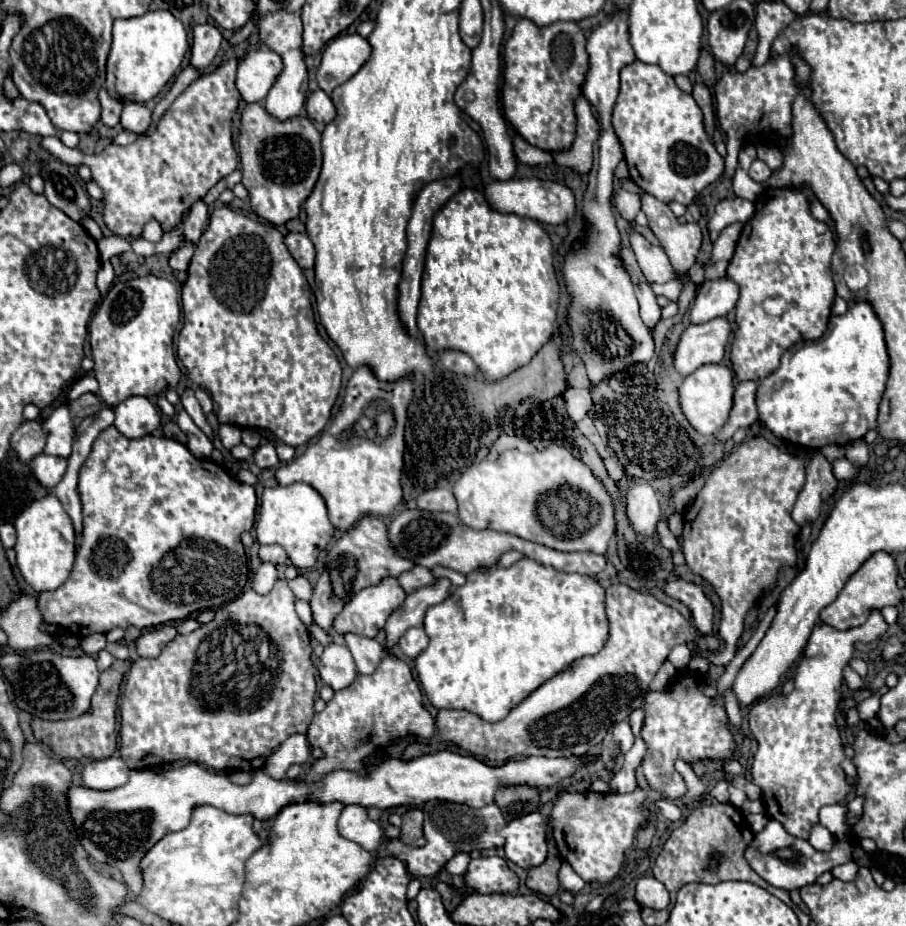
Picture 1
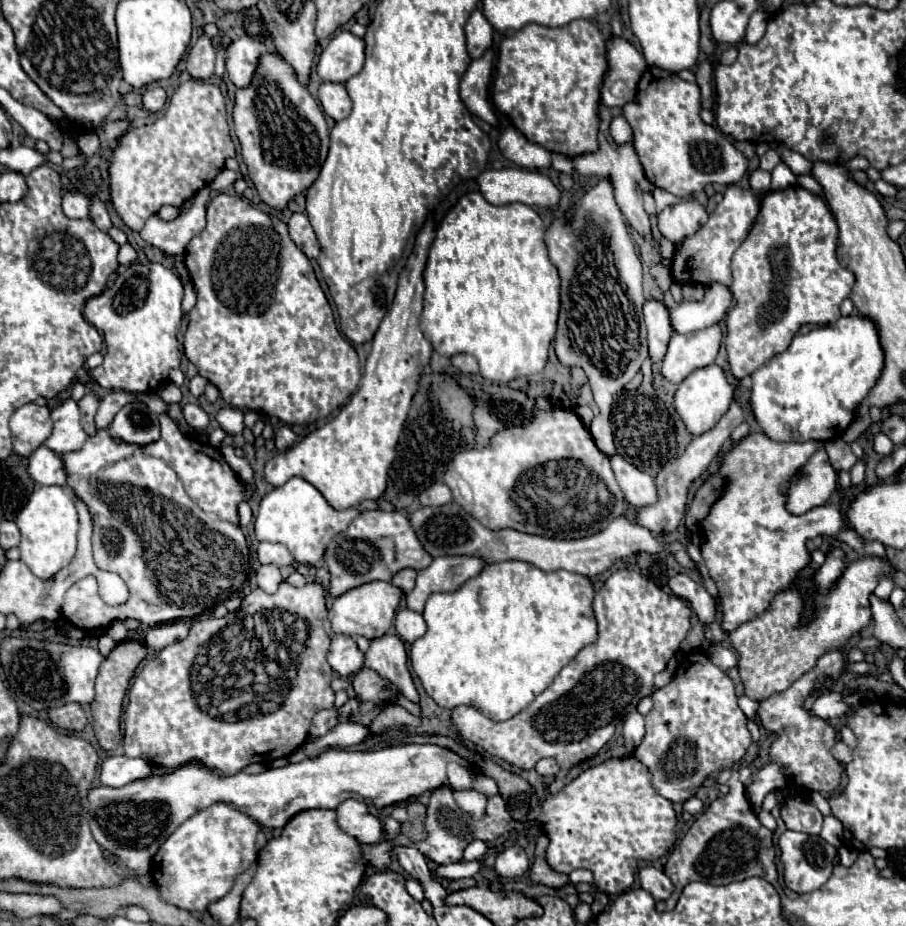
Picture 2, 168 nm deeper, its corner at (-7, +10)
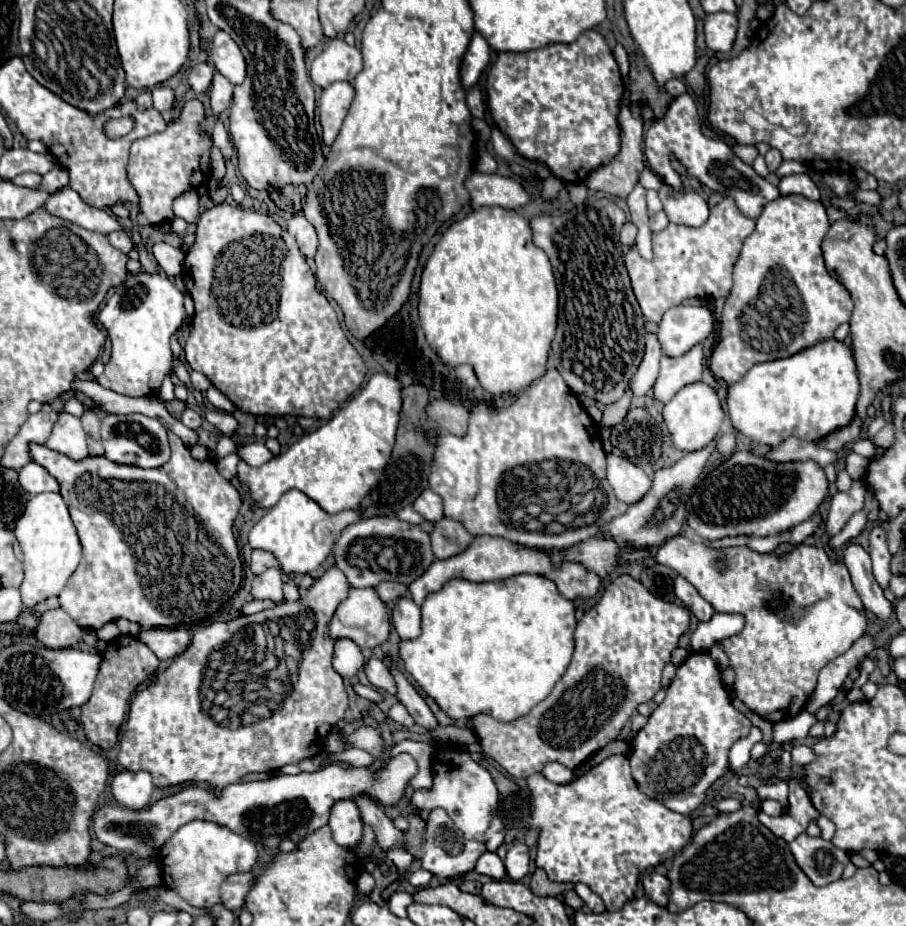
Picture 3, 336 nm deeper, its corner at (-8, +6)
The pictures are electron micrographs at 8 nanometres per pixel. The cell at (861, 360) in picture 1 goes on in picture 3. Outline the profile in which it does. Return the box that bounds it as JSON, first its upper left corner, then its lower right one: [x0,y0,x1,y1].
[726,337,860,447]

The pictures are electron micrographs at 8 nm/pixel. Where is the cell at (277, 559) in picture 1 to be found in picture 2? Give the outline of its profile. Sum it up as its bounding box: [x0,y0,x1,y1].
[257,543,293,567]

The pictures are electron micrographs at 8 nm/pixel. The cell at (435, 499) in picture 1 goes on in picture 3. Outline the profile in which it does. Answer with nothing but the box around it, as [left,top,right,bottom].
[412,489,444,523]

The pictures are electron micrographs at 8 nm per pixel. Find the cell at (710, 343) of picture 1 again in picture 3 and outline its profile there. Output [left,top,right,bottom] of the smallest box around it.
[654,345,704,403]

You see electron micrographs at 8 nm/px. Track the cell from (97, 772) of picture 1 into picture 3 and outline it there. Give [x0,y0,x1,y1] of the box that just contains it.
[112,771,154,809]

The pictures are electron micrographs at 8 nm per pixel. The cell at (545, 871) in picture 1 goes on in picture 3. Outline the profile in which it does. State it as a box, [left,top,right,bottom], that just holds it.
[530,869,574,895]

